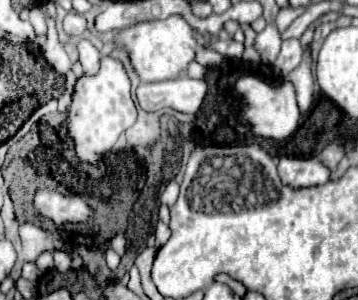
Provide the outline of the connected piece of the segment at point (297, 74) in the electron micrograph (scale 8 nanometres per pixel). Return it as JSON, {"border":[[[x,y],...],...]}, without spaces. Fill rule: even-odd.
{"border":[[[310,46],[304,52],[304,58],[300,62],[300,66],[296,66],[286,80],[294,84],[296,90],[296,100],[298,100],[298,108],[302,114],[306,114],[312,106],[314,106],[314,74],[312,74],[312,58],[310,58]]]}

